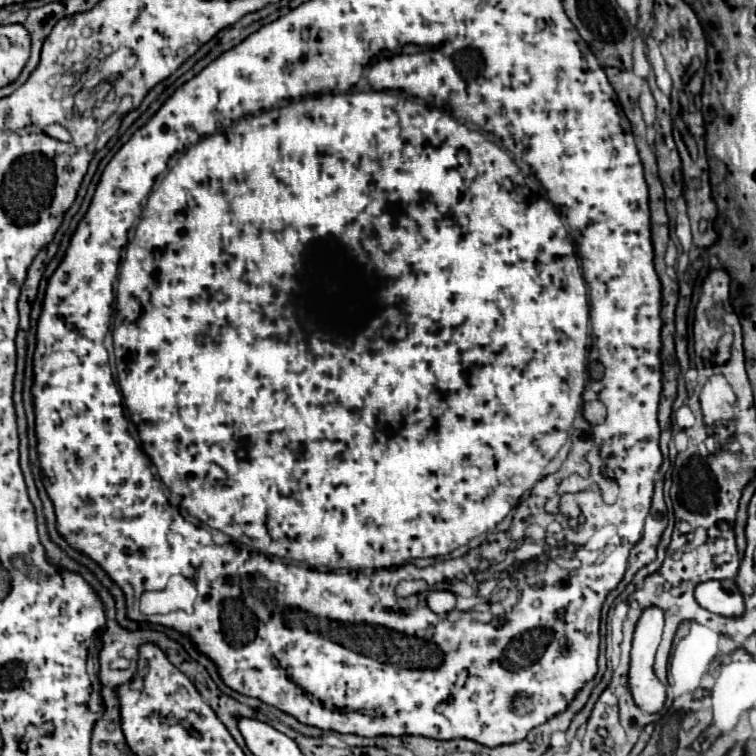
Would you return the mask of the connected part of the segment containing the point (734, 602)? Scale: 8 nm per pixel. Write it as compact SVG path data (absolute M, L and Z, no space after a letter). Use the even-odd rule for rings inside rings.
M732 581L698 583L694 589L694 595L696 595L698 605L712 611L712 613L720 613L726 617L744 613L742 595L738 593L736 585L732 585Z

